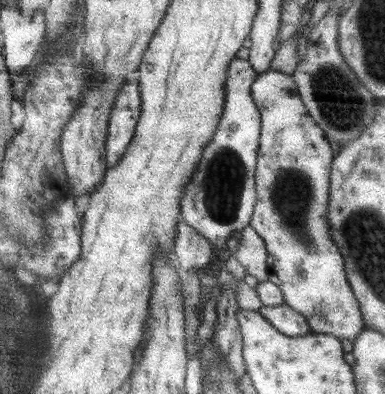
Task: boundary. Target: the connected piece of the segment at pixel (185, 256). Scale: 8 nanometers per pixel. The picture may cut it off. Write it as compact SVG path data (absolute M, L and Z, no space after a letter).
M184 219L180 221L180 231L172 251L180 261L180 271L186 271L186 273L206 269L206 265L214 257L212 241Z

